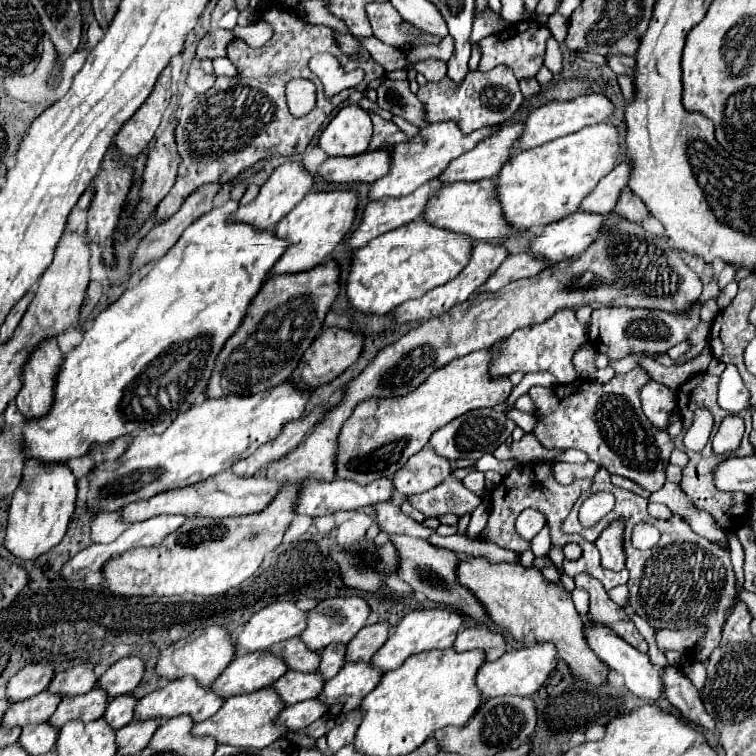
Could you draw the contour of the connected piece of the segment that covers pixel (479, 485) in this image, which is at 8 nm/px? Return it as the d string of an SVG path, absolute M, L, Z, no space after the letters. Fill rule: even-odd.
M481 471L470 472L464 479L463 483L470 491L477 495L482 495L485 491L485 477Z

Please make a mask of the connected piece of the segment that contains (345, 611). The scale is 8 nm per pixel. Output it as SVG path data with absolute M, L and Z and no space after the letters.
M334 597L308 611L308 627L300 639L312 649L322 651L328 643L350 643L368 625L370 607L362 597Z

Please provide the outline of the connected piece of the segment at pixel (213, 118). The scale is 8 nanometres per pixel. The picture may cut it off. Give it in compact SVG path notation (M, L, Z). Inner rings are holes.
M272 5L268 11L260 15L262 19L270 21L274 27L274 35L268 43L254 49L246 41L236 39L228 45L228 59L240 69L238 77L218 77L214 87L204 95L196 95L188 105L180 107L178 121L176 121L176 151L182 159L178 167L178 177L170 193L158 203L154 221L156 225L168 221L184 203L184 199L194 193L198 187L206 183L230 183L242 171L252 167L254 163L282 155L294 157L306 151L308 143L326 121L326 117L348 99L352 91L338 93L334 97L326 97L320 79L308 69L308 61L316 53L330 53L334 55L344 69L362 69L364 81L356 87L364 91L366 85L374 79L384 75L384 67L372 61L370 53L364 51L358 61L342 55L340 47L336 45L332 29L326 25L306 25L302 23L294 11L280 9L280 5ZM308 77L318 87L318 101L316 107L306 117L292 117L286 107L284 87L290 79Z

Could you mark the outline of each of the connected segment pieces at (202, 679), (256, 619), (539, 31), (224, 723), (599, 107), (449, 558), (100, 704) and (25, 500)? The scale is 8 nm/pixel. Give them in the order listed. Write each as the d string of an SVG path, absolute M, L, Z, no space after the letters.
M212 625L212 627L206 627L206 629L198 631L196 635L180 639L178 643L170 645L168 649L164 649L160 653L160 657L158 657L156 673L160 677L172 677L172 679L180 679L182 675L190 675L200 685L208 687L220 677L224 667L228 667L228 663L234 657L236 657L236 645L234 645L230 633L224 627L220 627L220 625Z
M274 601L252 615L244 631L236 637L236 645L240 651L264 651L274 643L300 635L304 627L306 611L300 611L296 601Z
M522 21L512 27L506 27L504 31L480 41L480 51L482 51L480 71L490 71L496 65L508 65L512 67L516 79L532 79L536 77L536 73L544 63L548 37L550 37L550 29L538 21Z
M264 687L264 689L258 689L254 693L246 693L246 695L228 697L216 715L194 725L194 735L210 735L222 745L264 749L288 733L288 729L284 725L276 723L280 709L284 709L284 707L286 705L282 703L280 695L272 687Z
M600 93L580 95L578 99L572 99L572 101L552 101L552 103L546 103L542 107L534 109L528 115L528 119L524 121L524 135L514 143L514 151L520 153L524 149L532 149L536 145L544 145L544 143L548 143L552 139L576 133L576 131L580 131L586 125L602 123L602 121L606 121L612 115L612 109L614 109L612 103L604 95L600 95Z
M396 535L394 545L398 549L400 555L400 579L404 579L414 591L420 591L426 595L426 599L448 605L454 611L466 613L468 617L476 619L476 621L488 621L486 609L480 605L480 601L460 583L456 583L456 565L458 565L458 555L454 551L448 549L440 549L430 545L424 539L414 539L414 537L404 537L404 535Z
M96 687L84 695L64 697L56 713L50 717L50 723L54 727L62 727L64 723L74 721L74 719L80 719L84 723L96 721L104 715L106 707L108 707L108 693Z
M28 461L26 465L24 481L28 483L22 483L12 495L4 547L22 561L32 561L56 547L66 535L76 503L76 477L68 465L42 465L36 461Z

